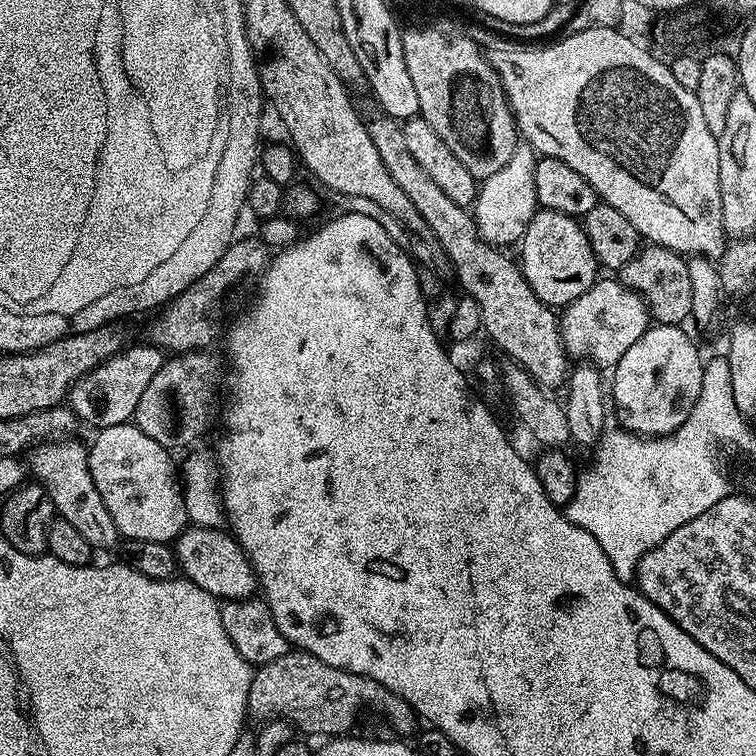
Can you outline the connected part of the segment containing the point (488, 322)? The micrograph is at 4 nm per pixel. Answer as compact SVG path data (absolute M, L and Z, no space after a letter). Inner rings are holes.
M376 114L373 120L367 121L371 141L374 142L375 149L378 150L382 161L386 164L386 169L390 172L398 186L406 192L406 196L414 202L418 213L424 216L428 224L430 236L440 243L442 251L448 255L450 263L456 267L456 276L460 279L460 284L464 287L463 291L470 298L478 302L480 311L480 322L483 331L488 331L488 336L494 343L498 344L519 367L532 376L534 383L540 385L545 390L553 390L565 383L570 375L570 357L564 348L562 334L560 333L560 321L557 313L548 305L543 304L534 294L534 290L526 282L523 272L520 271L520 265L515 259L503 256L499 247L487 244L478 234L475 215L469 209L458 206L458 202L453 202L447 194L443 192L435 182L430 179L430 174L414 162L414 154L406 148L406 134L401 121L395 120L393 116Z

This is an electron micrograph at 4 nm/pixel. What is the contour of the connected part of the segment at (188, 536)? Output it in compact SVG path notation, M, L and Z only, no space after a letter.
M188 526L176 537L174 551L179 571L190 582L202 586L202 590L206 590L211 596L225 601L233 598L248 598L257 591L256 572L248 560L248 553L242 550L242 546L231 531L223 527Z

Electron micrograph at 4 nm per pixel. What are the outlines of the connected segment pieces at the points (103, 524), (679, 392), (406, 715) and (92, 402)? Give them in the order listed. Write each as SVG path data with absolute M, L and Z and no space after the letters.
M57 438L38 443L27 453L26 464L30 469L31 475L36 475L35 483L42 489L47 503L54 509L55 515L59 519L70 522L82 538L91 544L93 549L112 548L116 540L121 539L119 530L114 526L114 518L110 518L110 510L106 510L106 502L102 502L102 494L98 494L98 486L94 486L94 478L90 478L90 462L88 461L88 448L80 445L73 438Z
M653 323L611 369L610 400L621 408L621 429L637 436L669 436L688 421L702 390L705 361L684 330L674 324Z
M290 650L280 658L259 665L252 673L247 715L257 716L260 722L283 717L299 731L301 728L304 732L344 734L351 729L348 727L355 722L356 715L363 708L384 716L385 722L396 731L393 733L412 734L417 731L416 711L396 692L391 692L368 676L330 666L322 662L322 658L314 658L309 652Z
M133 343L111 356L110 359L94 365L72 381L66 404L83 423L85 420L86 423L93 424L93 429L99 430L129 423L135 417L143 391L150 383L150 378L158 374L158 370L164 365L166 359L165 353L155 344L143 343Z

